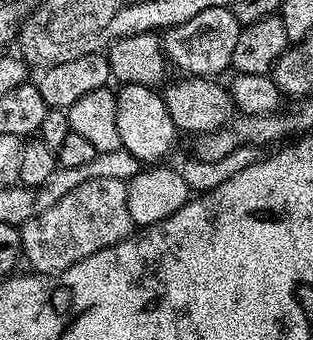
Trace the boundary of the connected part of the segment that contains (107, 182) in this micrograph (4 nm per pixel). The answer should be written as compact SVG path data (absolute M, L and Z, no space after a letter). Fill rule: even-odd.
M99 177L75 185L51 209L31 217L21 228L21 250L39 275L58 275L79 261L107 249L133 234L135 224L127 209L127 183L121 177Z

